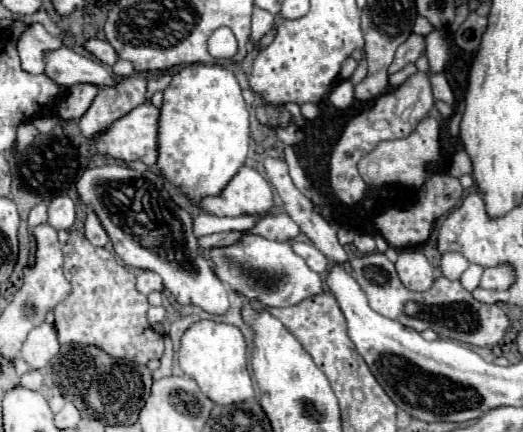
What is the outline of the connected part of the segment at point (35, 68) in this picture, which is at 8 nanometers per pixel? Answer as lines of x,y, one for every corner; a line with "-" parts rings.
29,25
29,29
19,37
17,43
21,67
27,73
45,73
45,53
49,53
49,49
61,49
61,45
65,45
63,39
47,33
43,25

